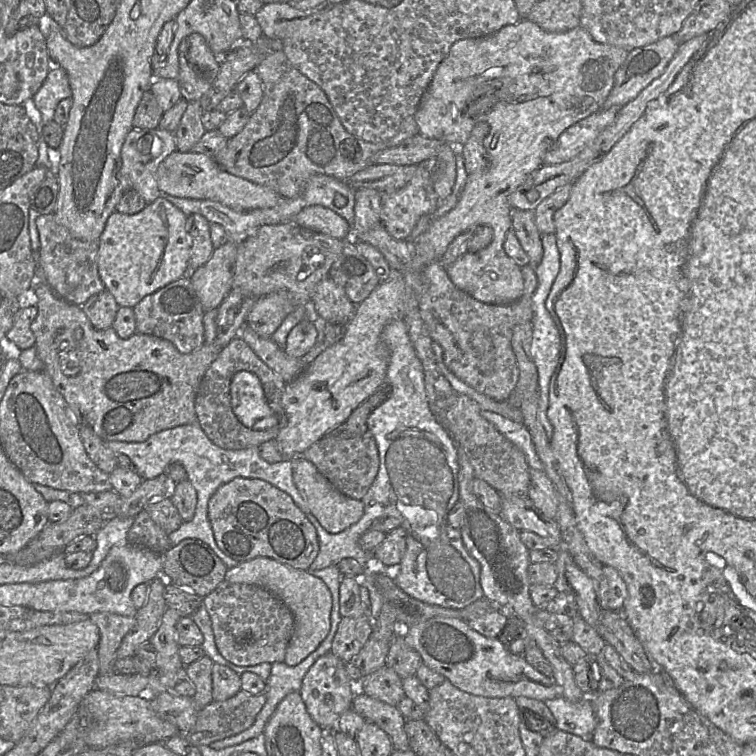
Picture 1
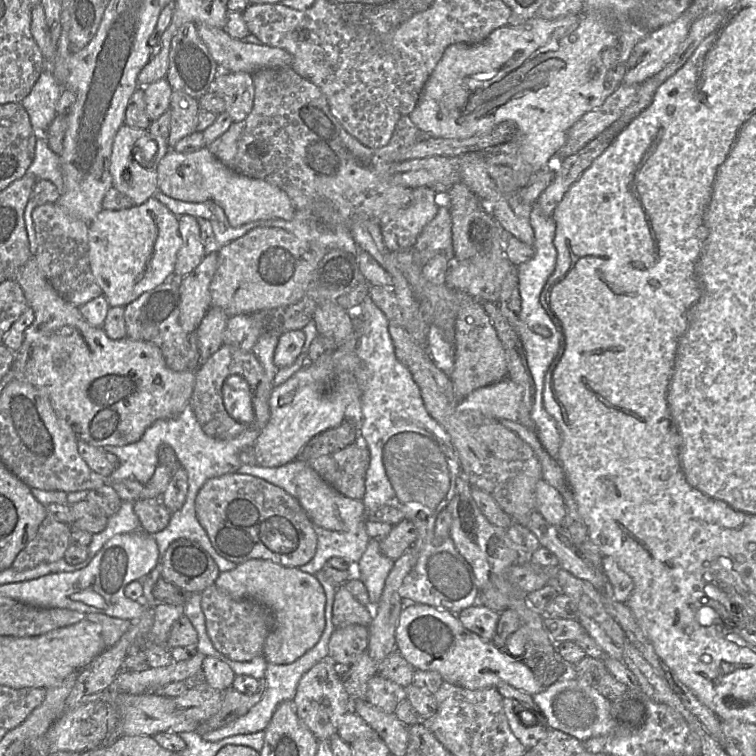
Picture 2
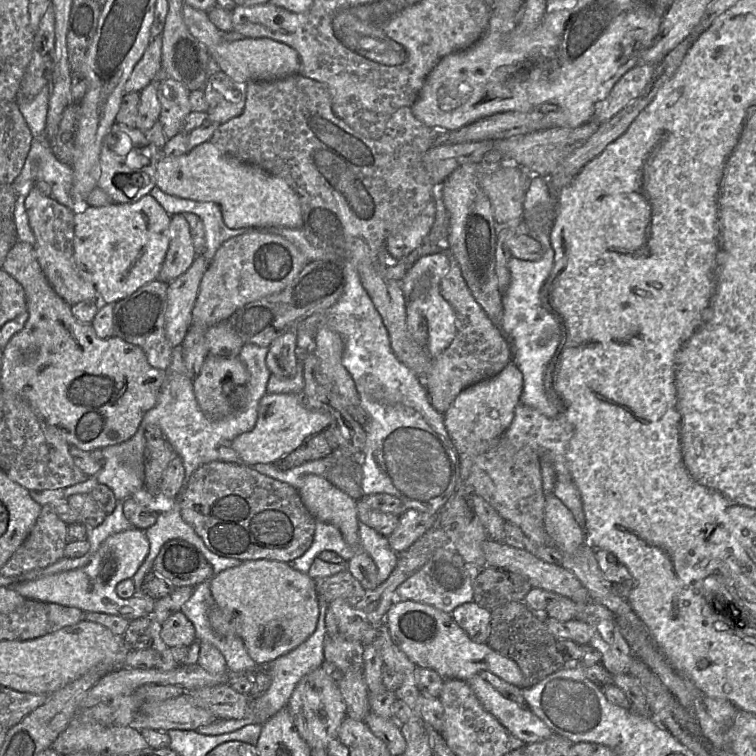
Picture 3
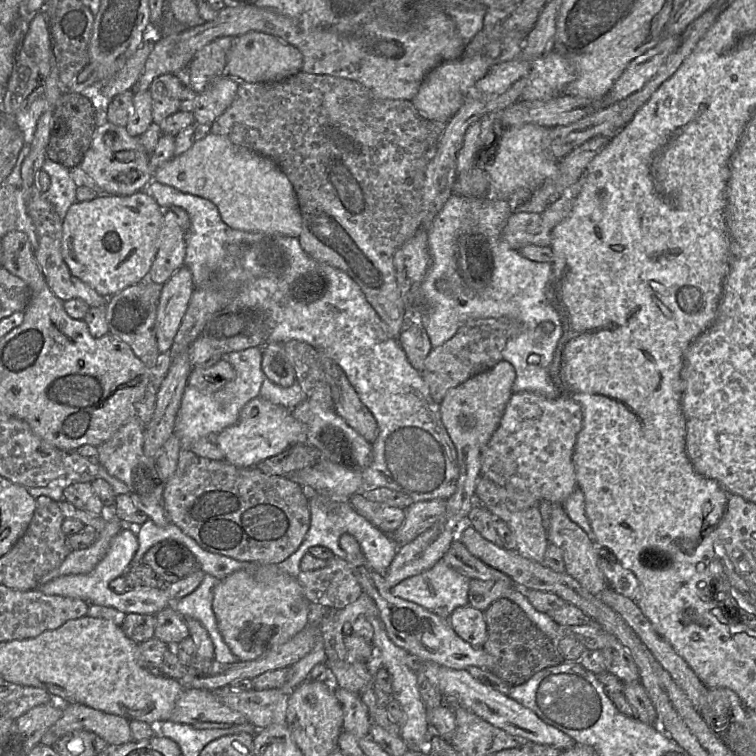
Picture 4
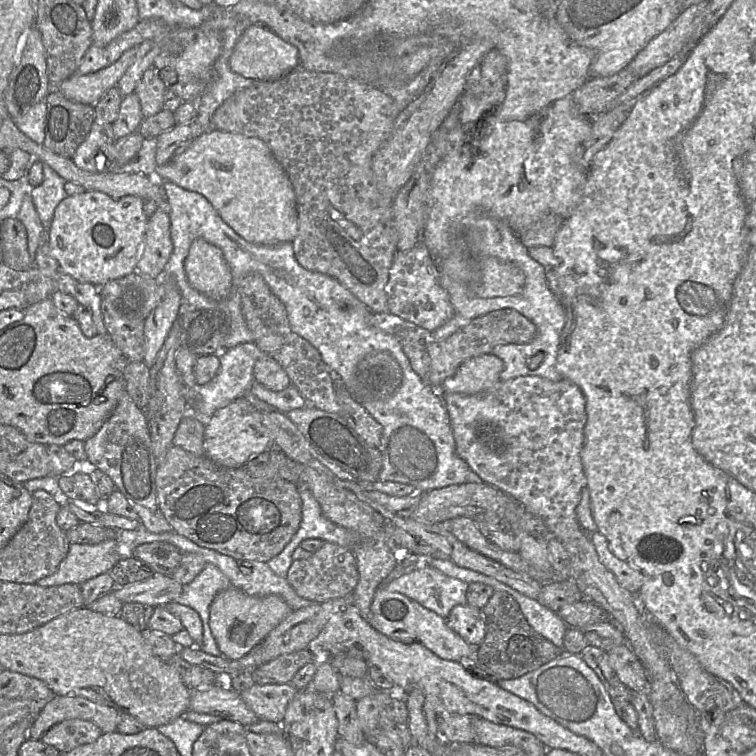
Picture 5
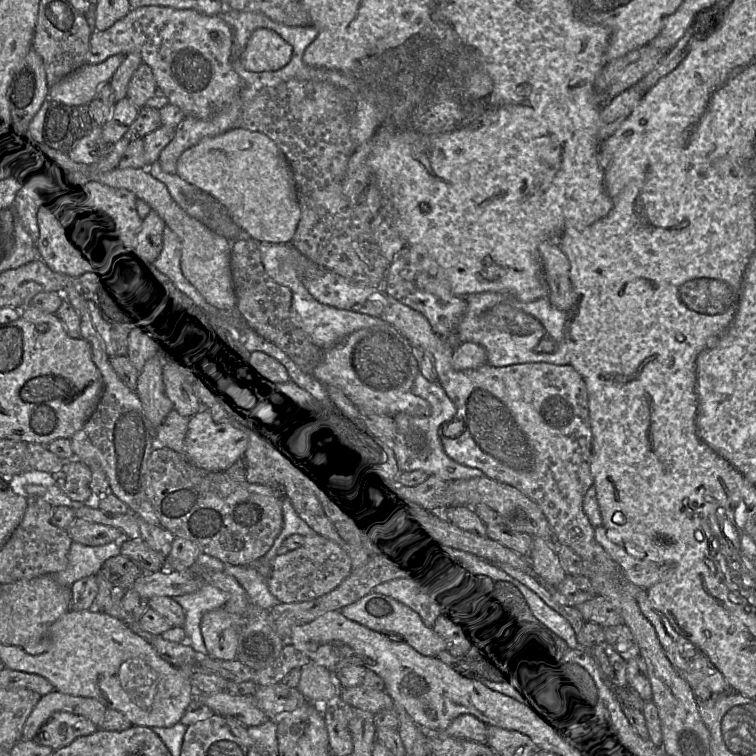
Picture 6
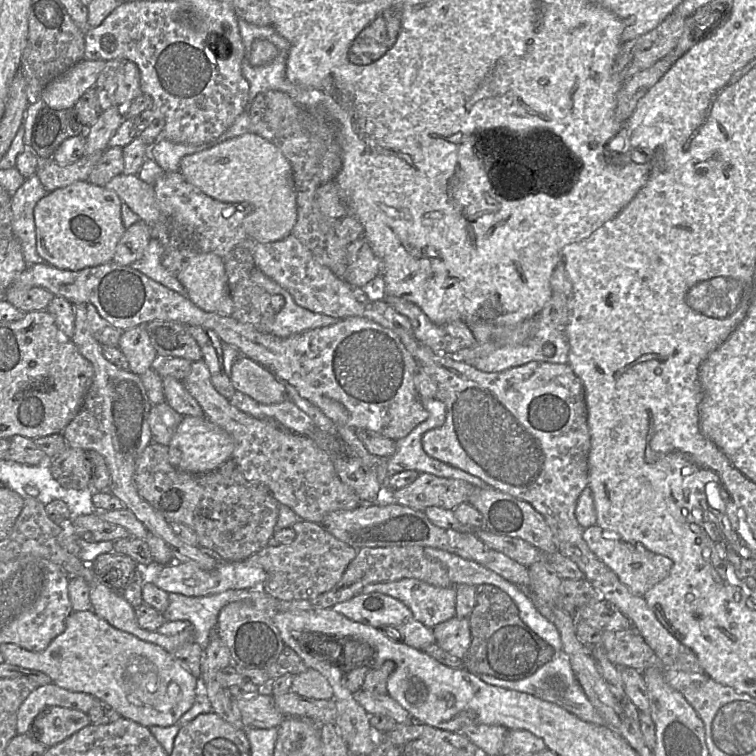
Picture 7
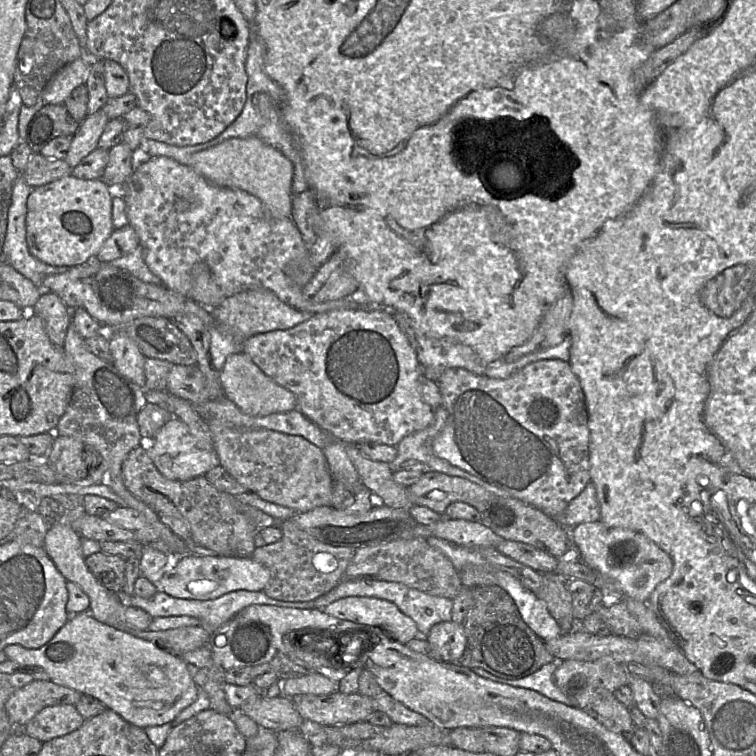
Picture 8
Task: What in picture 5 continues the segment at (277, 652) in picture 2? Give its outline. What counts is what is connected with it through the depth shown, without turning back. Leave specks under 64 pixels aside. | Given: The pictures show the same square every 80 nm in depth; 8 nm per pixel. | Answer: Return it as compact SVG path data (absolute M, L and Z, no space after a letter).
M230 585L215 596L209 609L209 626L222 656L238 660L259 645L291 612L278 595L252 596Z

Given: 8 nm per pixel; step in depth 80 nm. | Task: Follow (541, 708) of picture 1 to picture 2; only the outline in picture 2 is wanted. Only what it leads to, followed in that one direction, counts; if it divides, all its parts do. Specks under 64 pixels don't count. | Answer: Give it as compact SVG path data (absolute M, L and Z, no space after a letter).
M506 683L498 685L496 689L504 698L512 701L515 707L515 714L518 714L520 723L528 727L548 726L545 716L533 701L532 695Z

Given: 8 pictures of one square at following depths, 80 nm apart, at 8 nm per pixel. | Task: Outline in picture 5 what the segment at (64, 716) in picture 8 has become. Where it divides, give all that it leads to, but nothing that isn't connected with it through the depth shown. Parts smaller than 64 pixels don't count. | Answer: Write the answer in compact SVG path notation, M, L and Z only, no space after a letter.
M67 719L52 726L42 736L41 742L54 747L60 753L66 753L95 742L102 733L99 727L90 721Z

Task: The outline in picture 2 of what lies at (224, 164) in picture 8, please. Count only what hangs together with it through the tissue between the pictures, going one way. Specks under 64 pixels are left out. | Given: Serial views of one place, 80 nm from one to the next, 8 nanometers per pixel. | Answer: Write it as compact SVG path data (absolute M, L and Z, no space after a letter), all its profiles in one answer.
M208 146L192 153L170 150L158 165L157 179L159 190L173 199L192 203L216 202L223 208L232 227L270 219L291 220L296 210L282 189L230 170L211 153Z

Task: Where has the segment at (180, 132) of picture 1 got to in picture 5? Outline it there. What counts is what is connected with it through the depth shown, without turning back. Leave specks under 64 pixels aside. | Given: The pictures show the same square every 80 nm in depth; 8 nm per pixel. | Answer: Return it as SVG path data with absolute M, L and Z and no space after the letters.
M149 68L135 88L144 117L155 115L164 109L168 89L156 68Z

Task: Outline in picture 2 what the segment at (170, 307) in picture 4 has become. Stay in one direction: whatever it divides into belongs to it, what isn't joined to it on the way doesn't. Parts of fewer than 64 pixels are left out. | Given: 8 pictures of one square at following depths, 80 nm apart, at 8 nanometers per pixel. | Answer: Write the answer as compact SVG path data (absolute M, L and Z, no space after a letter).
M217 252L207 253L201 263L180 278L179 322L186 333L194 333L211 308L210 284L217 267Z

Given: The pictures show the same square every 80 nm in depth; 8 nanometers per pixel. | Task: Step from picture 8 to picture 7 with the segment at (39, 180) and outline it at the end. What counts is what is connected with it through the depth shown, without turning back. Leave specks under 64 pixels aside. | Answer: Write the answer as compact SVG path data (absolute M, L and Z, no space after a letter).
M103 152L83 156L78 161L60 165L51 158L38 159L35 174L49 192L68 186L76 181L87 181L89 173L101 158Z

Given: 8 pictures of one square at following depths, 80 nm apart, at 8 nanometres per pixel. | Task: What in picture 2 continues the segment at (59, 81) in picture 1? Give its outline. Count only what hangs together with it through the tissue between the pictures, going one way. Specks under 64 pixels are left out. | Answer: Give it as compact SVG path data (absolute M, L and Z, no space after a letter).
M45 70L32 91L20 102L29 115L36 138L45 137L57 111L57 102L64 88L50 70Z

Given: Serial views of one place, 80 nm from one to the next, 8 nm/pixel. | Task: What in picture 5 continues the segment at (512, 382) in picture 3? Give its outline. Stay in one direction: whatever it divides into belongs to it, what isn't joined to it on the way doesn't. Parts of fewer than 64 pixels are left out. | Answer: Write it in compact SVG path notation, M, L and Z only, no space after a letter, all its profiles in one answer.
M483 354L465 361L456 373L443 384L446 392L480 394L501 381L503 361L491 354Z

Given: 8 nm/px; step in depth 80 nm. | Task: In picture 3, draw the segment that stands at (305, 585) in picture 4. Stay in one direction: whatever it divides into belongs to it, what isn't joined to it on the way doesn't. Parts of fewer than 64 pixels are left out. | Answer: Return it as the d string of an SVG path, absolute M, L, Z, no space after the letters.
M348 569L332 576L314 578L314 583L319 600L323 598L329 604L341 598L354 606L367 592Z

